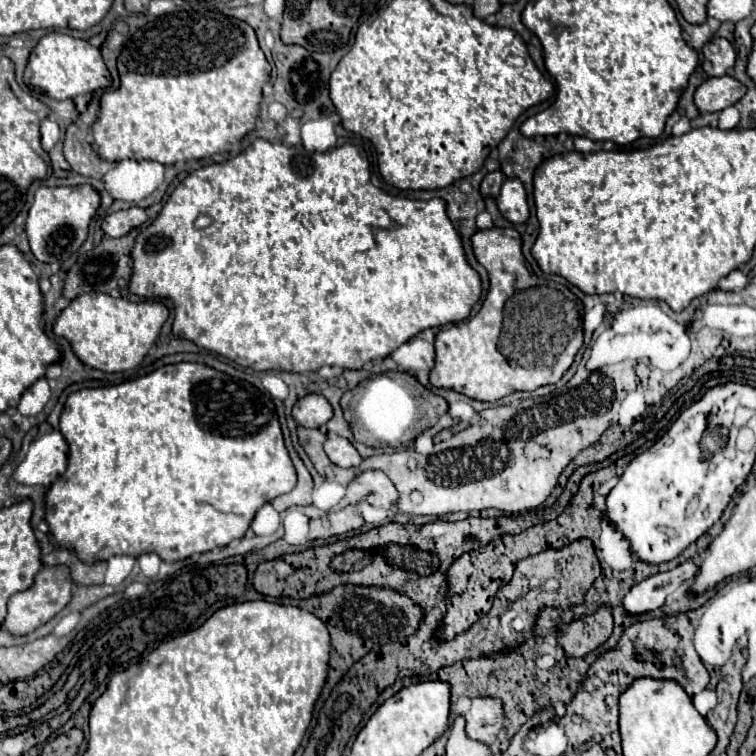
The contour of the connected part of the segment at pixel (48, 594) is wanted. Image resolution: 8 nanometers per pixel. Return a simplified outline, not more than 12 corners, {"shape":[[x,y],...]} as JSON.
{"shape":[[44,565],[8,599],[2,627],[32,633],[68,605],[66,565]]}

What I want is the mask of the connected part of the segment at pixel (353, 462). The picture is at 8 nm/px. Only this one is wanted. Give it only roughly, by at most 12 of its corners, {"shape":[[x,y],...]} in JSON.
{"shape":[[328,435],[324,451],[338,467],[356,467],[362,461],[354,445]]}

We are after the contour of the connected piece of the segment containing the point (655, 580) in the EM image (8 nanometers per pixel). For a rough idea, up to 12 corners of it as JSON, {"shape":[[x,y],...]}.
{"shape":[[694,559],[656,573],[630,589],[624,609],[642,615],[664,605],[698,573]]}

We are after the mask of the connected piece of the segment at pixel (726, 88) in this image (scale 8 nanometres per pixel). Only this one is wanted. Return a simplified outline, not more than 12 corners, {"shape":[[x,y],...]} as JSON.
{"shape":[[728,75],[710,77],[696,89],[700,113],[734,105],[746,87]]}

